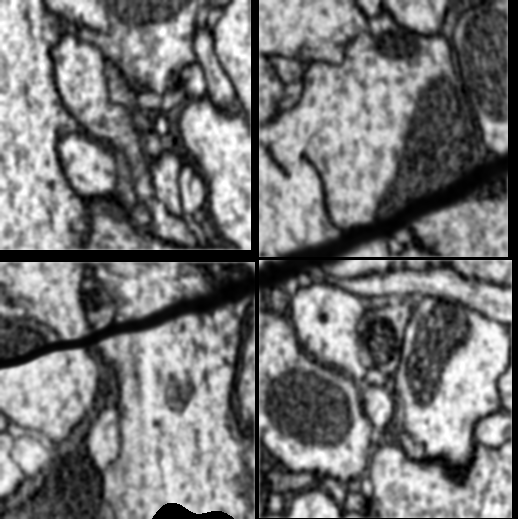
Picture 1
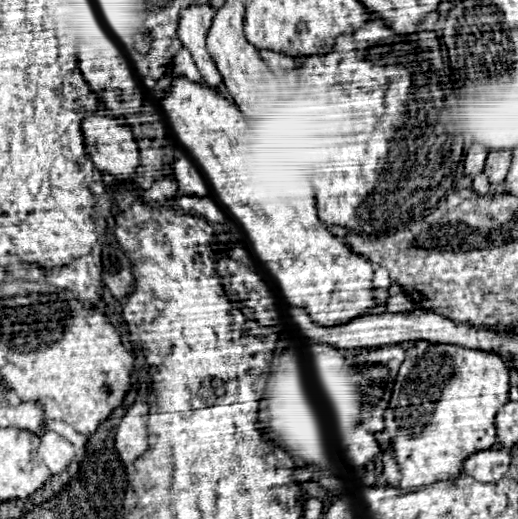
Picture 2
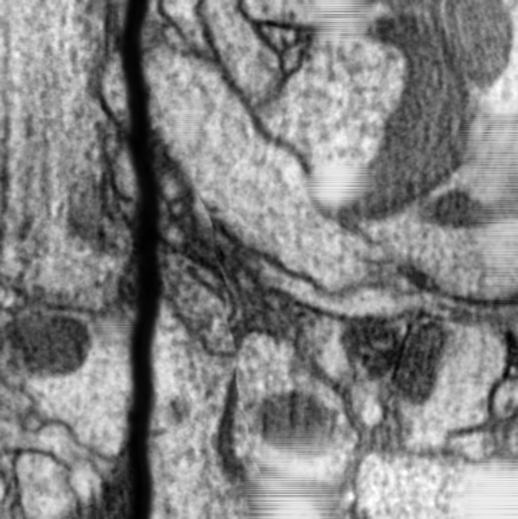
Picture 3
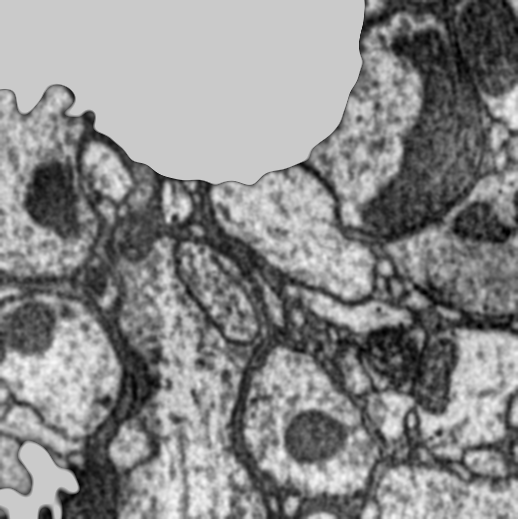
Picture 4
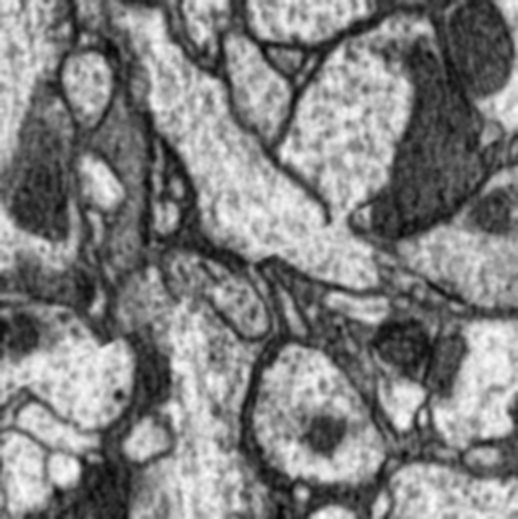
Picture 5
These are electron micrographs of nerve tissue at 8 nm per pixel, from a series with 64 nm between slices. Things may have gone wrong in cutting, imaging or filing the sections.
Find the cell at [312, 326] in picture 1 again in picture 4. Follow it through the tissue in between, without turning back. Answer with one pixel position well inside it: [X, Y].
[356, 381]

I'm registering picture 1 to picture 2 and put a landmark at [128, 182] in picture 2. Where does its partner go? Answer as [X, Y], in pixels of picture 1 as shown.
[107, 209]

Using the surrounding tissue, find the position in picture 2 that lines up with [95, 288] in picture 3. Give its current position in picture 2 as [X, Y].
[79, 262]

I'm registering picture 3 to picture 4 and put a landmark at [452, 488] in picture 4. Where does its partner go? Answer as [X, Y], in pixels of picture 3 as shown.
[431, 472]

